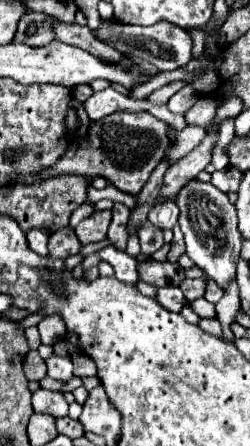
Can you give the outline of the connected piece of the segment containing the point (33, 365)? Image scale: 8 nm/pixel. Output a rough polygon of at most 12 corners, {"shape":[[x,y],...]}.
{"shape":[[38,351],[26,353],[28,381],[46,377],[46,363]]}

